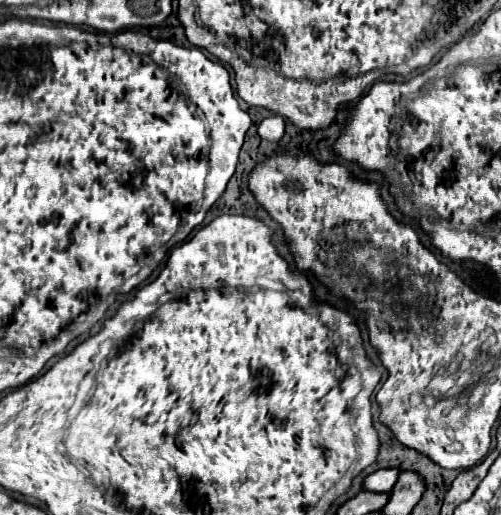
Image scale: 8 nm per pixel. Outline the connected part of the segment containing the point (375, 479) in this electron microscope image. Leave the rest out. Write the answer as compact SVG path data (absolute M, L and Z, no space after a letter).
M377 470L363 480L363 490L369 492L389 492L399 476L399 470Z

